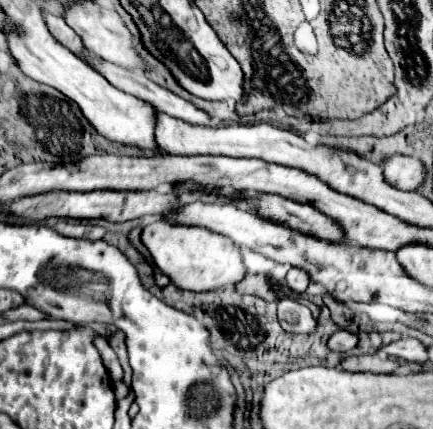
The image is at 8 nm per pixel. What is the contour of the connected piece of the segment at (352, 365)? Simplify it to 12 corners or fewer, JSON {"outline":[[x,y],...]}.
{"outline":[[347,356],[347,372],[395,372],[399,366],[383,356]]}

